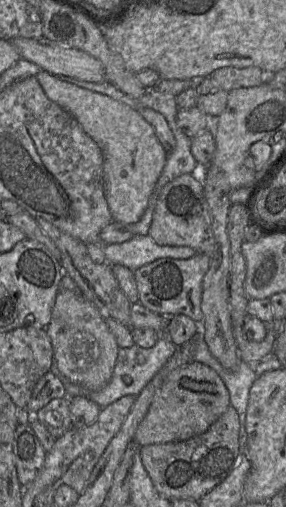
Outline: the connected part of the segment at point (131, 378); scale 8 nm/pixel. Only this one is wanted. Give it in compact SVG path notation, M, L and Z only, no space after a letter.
M160 336L157 343L152 348L141 348L137 344L134 344L129 348L120 348L111 380L106 387L98 392L89 394L83 388L71 383L62 376L60 376L60 378L66 387L68 397L88 396L93 402L98 404L101 408L104 408L118 401L122 397L129 395L137 397L172 357L177 348L178 347L168 338L168 336Z

